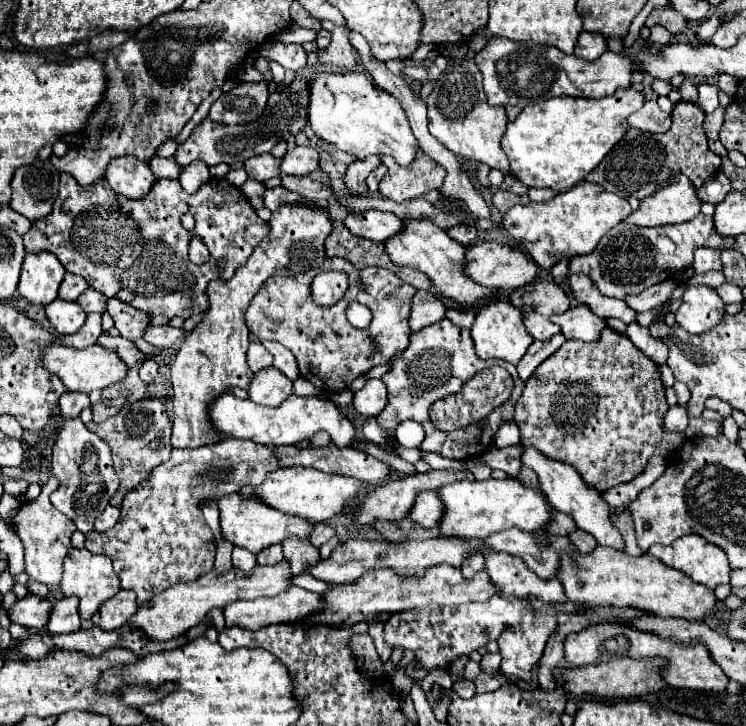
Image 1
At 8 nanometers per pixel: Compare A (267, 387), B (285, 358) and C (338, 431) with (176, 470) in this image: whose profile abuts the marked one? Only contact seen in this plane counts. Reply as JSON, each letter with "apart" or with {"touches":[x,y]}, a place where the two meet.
{"A":"apart","B":"apart","C":{"touches":[248,440]}}

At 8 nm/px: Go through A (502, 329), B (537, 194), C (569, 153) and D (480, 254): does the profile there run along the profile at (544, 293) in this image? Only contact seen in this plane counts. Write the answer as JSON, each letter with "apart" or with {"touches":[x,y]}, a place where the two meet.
{"A":{"touches":[522,319]},"B":"apart","C":"apart","D":{"touches":[525,284]}}

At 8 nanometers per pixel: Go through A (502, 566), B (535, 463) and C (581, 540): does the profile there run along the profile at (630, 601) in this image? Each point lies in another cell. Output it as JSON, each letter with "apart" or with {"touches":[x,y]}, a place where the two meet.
{"A":{"touches":[562,586]},"B":{"touches":[611,548]},"C":{"touches":[589,552]}}

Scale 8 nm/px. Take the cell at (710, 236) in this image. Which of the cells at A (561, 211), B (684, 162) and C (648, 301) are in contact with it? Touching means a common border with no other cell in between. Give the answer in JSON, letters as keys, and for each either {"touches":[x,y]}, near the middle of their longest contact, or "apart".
{"A":{"touches":[597,242]},"B":"apart","C":{"touches":[649,287]}}

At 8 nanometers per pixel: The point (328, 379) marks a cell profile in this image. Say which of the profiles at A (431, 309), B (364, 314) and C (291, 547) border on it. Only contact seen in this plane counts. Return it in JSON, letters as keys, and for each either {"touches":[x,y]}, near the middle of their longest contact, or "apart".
{"A":{"touches":[408,312]},"B":{"touches":[360,304]},"C":"apart"}

